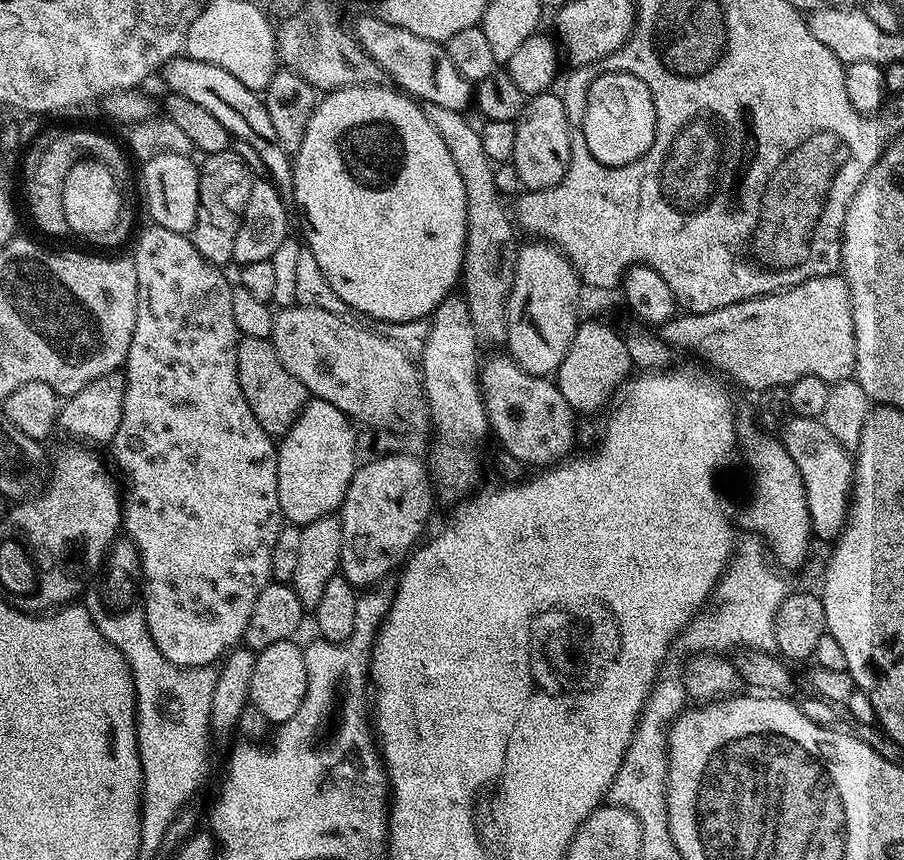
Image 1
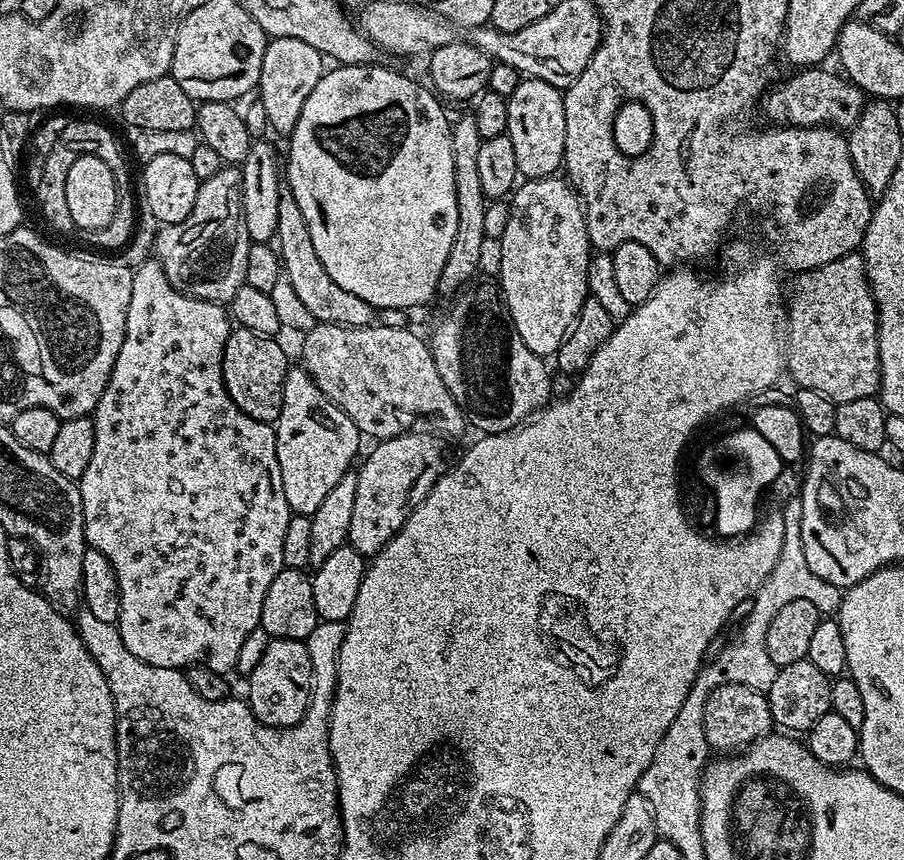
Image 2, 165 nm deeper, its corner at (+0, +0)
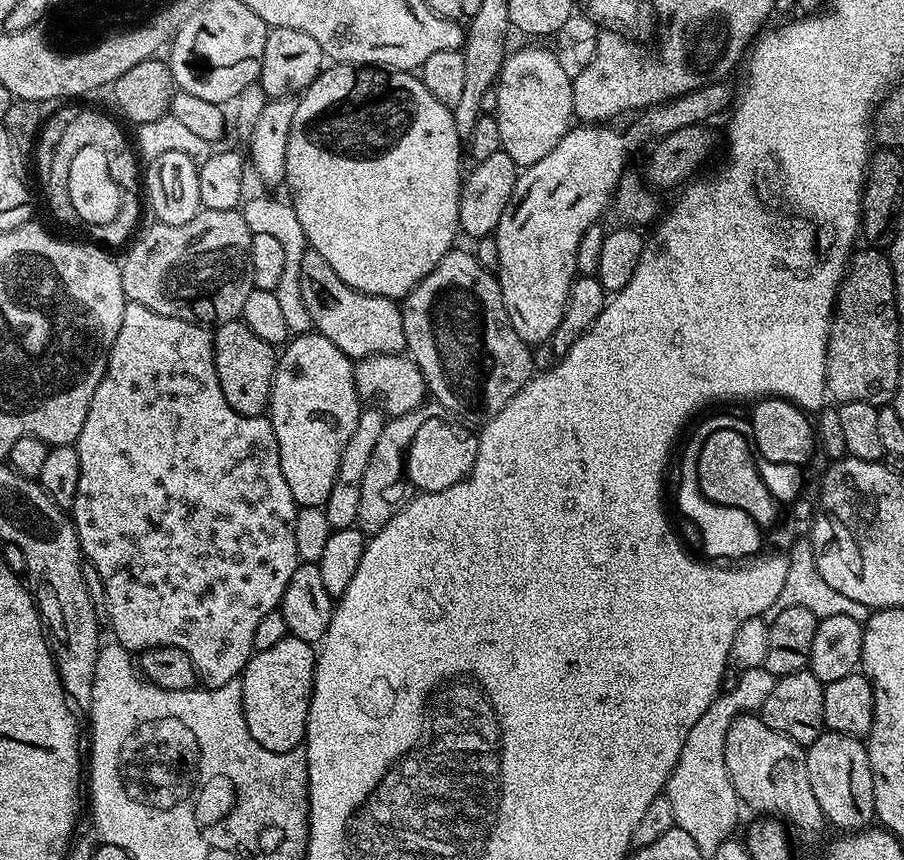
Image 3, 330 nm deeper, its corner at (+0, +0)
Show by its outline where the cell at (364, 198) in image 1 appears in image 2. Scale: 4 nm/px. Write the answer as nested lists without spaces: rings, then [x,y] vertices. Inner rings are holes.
[[[380,62],[370,64],[341,64],[332,66],[324,73],[324,77],[314,86],[310,98],[306,98],[306,106],[302,106],[302,115],[298,118],[298,126],[294,126],[288,144],[288,168],[286,164],[286,182],[294,194],[294,202],[298,202],[298,210],[306,218],[306,227],[310,230],[310,238],[314,242],[314,250],[322,266],[326,266],[326,274],[342,286],[342,290],[350,290],[354,298],[362,298],[362,302],[370,302],[374,310],[382,308],[403,308],[413,310],[419,304],[427,302],[431,296],[437,295],[438,278],[442,274],[442,266],[446,266],[446,257],[450,254],[450,246],[454,243],[454,229],[458,227],[458,198],[454,194],[454,150],[452,149],[452,124],[450,116],[444,113],[435,91],[423,88],[416,80],[395,72],[392,68],[383,68]]]

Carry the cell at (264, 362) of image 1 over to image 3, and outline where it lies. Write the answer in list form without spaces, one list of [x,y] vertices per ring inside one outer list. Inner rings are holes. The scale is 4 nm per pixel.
[[[243,319],[228,320],[224,324],[215,325],[212,332],[212,345],[214,346],[214,366],[218,374],[218,382],[222,386],[222,394],[226,394],[226,402],[238,410],[243,416],[262,416],[269,411],[272,402],[272,379],[276,373],[278,352],[273,345],[262,342],[250,326],[244,324]]]

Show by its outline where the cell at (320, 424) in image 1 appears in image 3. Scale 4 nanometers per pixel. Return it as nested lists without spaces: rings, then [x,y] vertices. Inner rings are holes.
[[[315,330],[293,335],[276,361],[270,419],[278,438],[282,478],[286,478],[286,486],[301,508],[323,508],[334,478],[338,478],[342,450],[346,450],[362,411],[353,367],[353,361],[330,338]]]

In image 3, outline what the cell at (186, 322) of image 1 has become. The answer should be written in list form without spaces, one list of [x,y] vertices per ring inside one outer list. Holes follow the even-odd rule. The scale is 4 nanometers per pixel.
[[[125,303],[122,310],[122,326],[118,330],[118,338],[114,338],[114,346],[108,355],[108,365],[104,371],[102,382],[98,382],[98,390],[94,390],[94,398],[90,402],[90,410],[86,410],[86,422],[82,426],[82,434],[78,434],[75,448],[78,450],[78,494],[72,499],[70,515],[76,524],[76,533],[80,539],[80,550],[83,559],[98,570],[98,578],[102,578],[102,586],[106,590],[106,602],[108,603],[107,623],[112,624],[112,632],[115,639],[133,654],[139,654],[146,648],[161,648],[162,646],[174,646],[186,650],[194,662],[199,679],[206,682],[209,688],[221,688],[226,682],[237,679],[248,665],[249,658],[254,655],[254,629],[258,622],[262,622],[263,616],[277,611],[280,607],[280,599],[286,590],[286,582],[294,574],[297,564],[301,563],[298,554],[298,546],[294,546],[294,518],[296,517],[297,502],[294,494],[290,494],[290,486],[286,486],[286,478],[282,478],[282,466],[278,454],[278,438],[274,434],[274,426],[267,415],[243,416],[226,402],[226,394],[222,394],[222,386],[218,382],[218,374],[214,366],[214,346],[212,345],[212,332],[203,324],[191,324],[182,318],[166,318],[166,314],[154,314],[154,310],[146,310],[146,306]]]

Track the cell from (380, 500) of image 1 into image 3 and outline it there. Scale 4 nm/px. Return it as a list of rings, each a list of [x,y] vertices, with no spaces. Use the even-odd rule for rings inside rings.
[[[423,407],[401,416],[385,419],[382,426],[382,435],[374,445],[374,454],[370,454],[370,466],[366,466],[362,478],[362,498],[358,501],[358,518],[356,524],[361,532],[374,534],[394,518],[400,509],[410,499],[410,483],[405,475],[405,456],[414,434],[421,429],[421,425],[428,419],[429,413]]]

